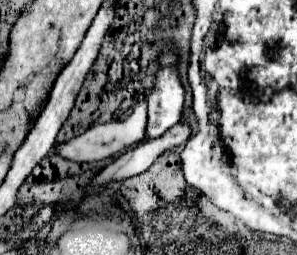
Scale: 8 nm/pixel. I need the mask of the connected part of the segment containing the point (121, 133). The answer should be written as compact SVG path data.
M138 102L138 106L134 108L132 116L124 122L108 122L108 124L94 124L92 128L88 128L84 134L70 138L68 142L60 142L54 146L54 154L72 160L72 162L100 162L106 160L110 156L118 156L124 150L132 148L136 142L144 140L144 128L146 128L146 102Z

